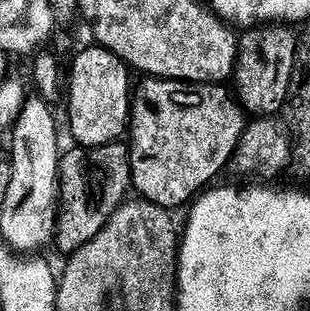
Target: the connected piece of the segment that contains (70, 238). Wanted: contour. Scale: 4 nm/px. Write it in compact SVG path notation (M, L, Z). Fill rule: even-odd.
M116 141L104 147L85 148L72 146L72 151L62 156L59 161L59 198L61 217L55 221L54 246L59 246L64 253L81 249L111 219L112 213L122 207L128 198L127 190L133 180L133 155L126 142Z

